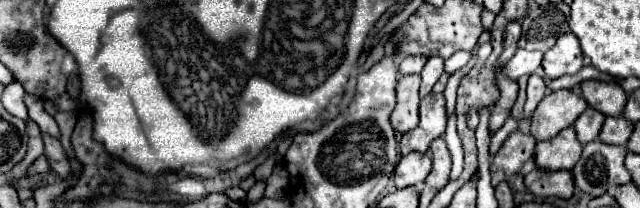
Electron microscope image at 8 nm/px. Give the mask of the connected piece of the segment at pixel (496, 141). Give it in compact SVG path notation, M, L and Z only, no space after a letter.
M506 123L494 137L491 137L489 154L491 157L498 152L504 141L508 139L508 135L512 133L512 131L516 131L518 129L518 123Z

